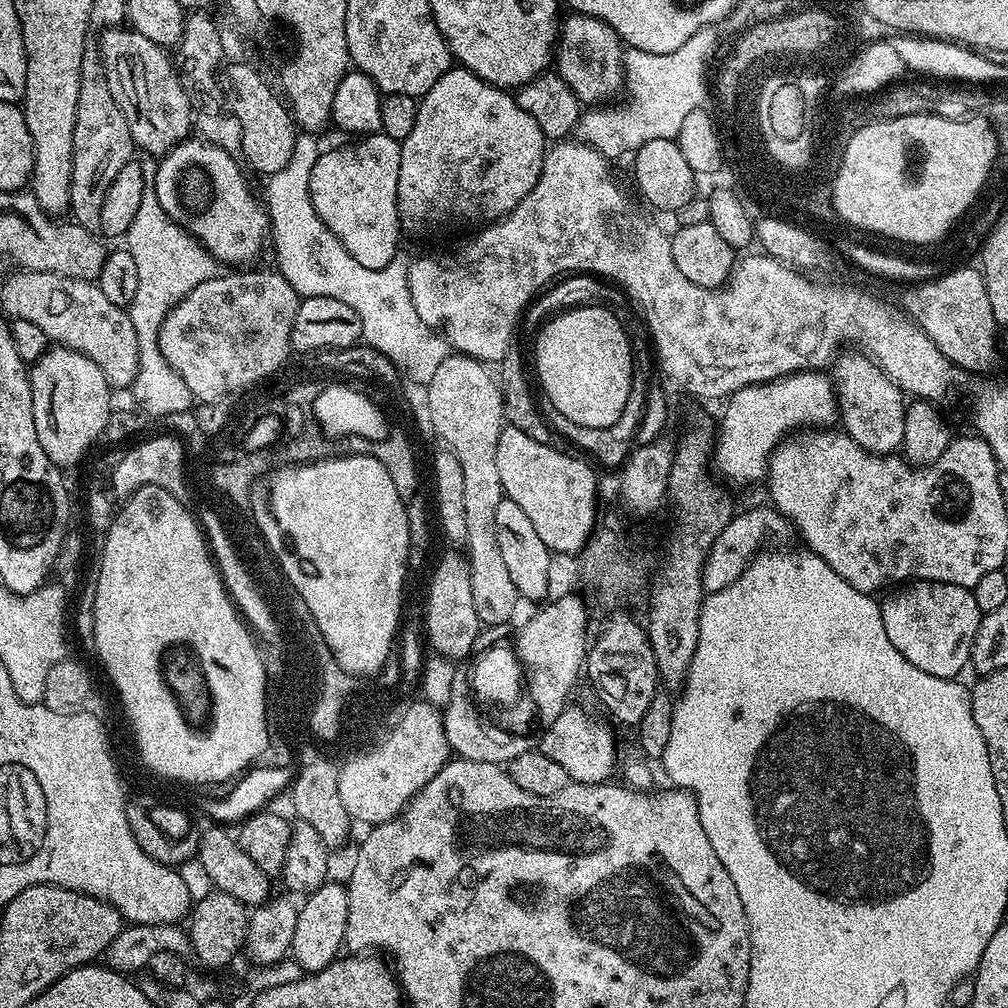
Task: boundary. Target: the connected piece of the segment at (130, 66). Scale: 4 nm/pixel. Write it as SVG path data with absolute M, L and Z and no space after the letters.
M117 26L115 28L103 29L100 34L100 49L98 54L104 61L104 73L107 76L107 85L114 95L114 100L118 102L119 108L126 118L127 125L130 126L130 134L133 145L144 151L162 158L174 146L184 139L187 139L194 126L194 113L189 96L181 84L179 71L168 58L169 53L157 46L156 43L145 38L142 34L128 26Z

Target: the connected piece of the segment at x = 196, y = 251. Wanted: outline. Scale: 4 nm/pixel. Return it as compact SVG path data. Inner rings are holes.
M152 182L146 186L146 194L142 194L142 206L128 231L126 247L138 265L138 294L134 294L134 302L126 309L130 322L134 322L134 334L138 334L140 354L140 370L130 395L152 416L176 416L193 407L194 397L190 386L162 354L162 322L172 307L194 290L194 286L202 286L202 282L218 275L218 262L199 240L174 223L166 210L162 210L156 197L156 185Z

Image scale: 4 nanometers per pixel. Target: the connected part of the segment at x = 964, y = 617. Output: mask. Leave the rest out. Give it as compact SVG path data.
M914 580L888 594L880 604L880 613L890 646L894 646L906 662L914 662L918 670L934 674L934 678L959 677L959 672L967 669L972 659L974 634L978 634L982 615L972 589L933 580Z

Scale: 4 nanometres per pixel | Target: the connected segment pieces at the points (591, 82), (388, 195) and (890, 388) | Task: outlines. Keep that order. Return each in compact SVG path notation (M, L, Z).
M568 14L558 28L558 43L554 49L554 68L574 90L581 105L596 106L608 102L625 83L624 54L626 48L620 35L606 22L593 16Z
M368 134L357 144L321 151L314 170L310 170L310 202L352 258L367 269L381 270L395 258L401 247L402 229L398 218L398 166L402 166L401 141L383 134Z
M852 354L856 356L844 355L837 355L830 364L830 379L832 387L836 390L838 418L842 423L843 431L848 433L851 440L858 442L858 446L862 446L866 451L874 453L875 456L886 456L895 453L904 443L905 393L901 392L900 387L894 382L890 382L888 375L868 356L863 354Z

